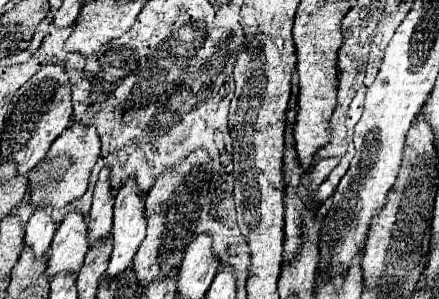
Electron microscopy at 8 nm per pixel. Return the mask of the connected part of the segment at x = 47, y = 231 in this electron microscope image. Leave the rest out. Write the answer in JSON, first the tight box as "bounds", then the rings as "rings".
{"bounds":[25,207,57,257],"rings":[[[43,207],[35,209],[35,213],[31,215],[31,219],[27,221],[25,225],[25,245],[27,247],[33,247],[35,255],[41,257],[47,253],[51,241],[53,241],[53,235],[57,231],[57,225]]]}

